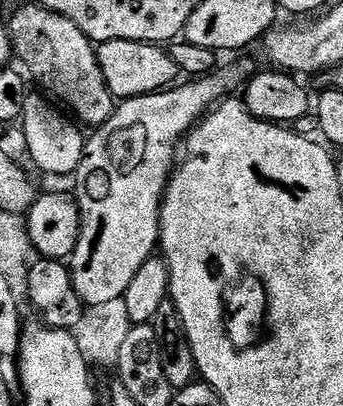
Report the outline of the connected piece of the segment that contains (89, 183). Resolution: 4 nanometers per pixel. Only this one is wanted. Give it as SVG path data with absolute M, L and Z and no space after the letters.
M244 57L225 69L220 67L205 76L185 80L185 85L177 84L162 93L147 93L121 100L113 108L112 118L99 126L93 132L96 133L93 137L91 134L85 140L84 158L74 174L74 193L80 203L80 234L78 247L74 247L70 258L74 289L84 300L85 306L106 304L123 298L126 287L130 287L130 279L134 279L142 263L149 261L157 252L160 243L160 204L164 202L164 191L172 178L178 150L188 130L212 112L221 101L231 98L235 89L236 92L243 90L248 80L258 72L257 62L253 61Z

